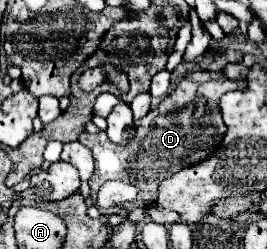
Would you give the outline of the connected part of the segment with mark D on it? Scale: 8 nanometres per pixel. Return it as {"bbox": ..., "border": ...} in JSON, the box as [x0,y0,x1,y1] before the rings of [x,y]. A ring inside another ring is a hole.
{"bbox":[78,70,248,206],"border":[[[212,70],[192,72],[190,78],[184,78],[182,82],[186,84],[182,86],[184,100],[178,102],[180,118],[174,112],[160,114],[156,110],[150,110],[144,118],[134,120],[136,136],[128,140],[126,144],[110,142],[106,132],[98,132],[98,134],[84,132],[78,138],[80,144],[90,146],[96,160],[96,172],[88,182],[92,190],[92,198],[94,198],[94,192],[106,180],[126,180],[138,186],[140,194],[144,196],[142,204],[150,206],[152,202],[156,202],[158,184],[166,176],[186,168],[188,164],[198,164],[198,160],[206,160],[206,156],[210,156],[210,152],[218,148],[218,144],[222,142],[222,136],[226,134],[226,124],[220,112],[220,96],[228,90],[246,90],[248,82],[244,78],[230,80],[224,76],[224,72],[212,72]]]}

